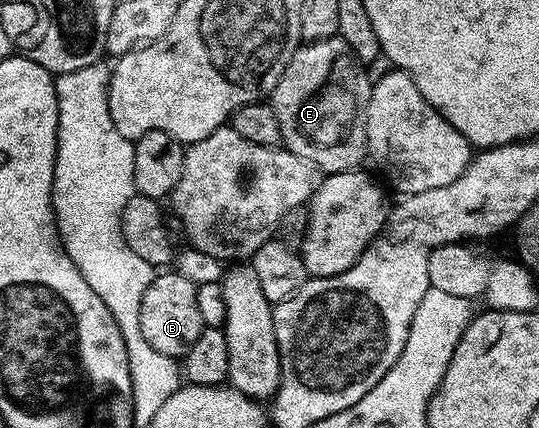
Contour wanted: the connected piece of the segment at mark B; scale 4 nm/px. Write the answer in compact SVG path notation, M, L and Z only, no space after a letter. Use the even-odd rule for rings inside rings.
M161 272L151 280L147 292L143 292L143 304L139 304L139 332L143 332L143 340L147 340L155 352L181 360L191 344L199 340L199 332L203 327L199 316L197 288L191 284L191 280L176 272Z

